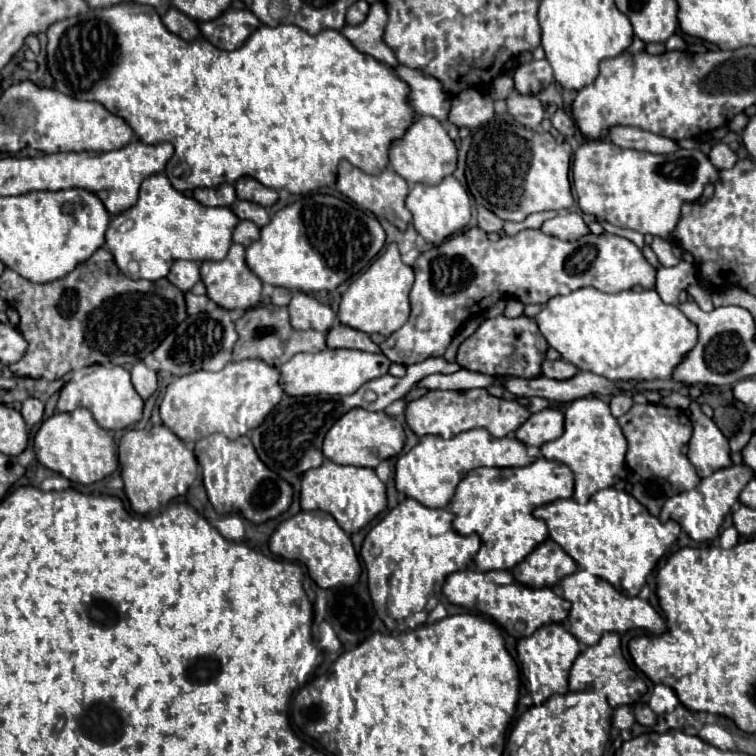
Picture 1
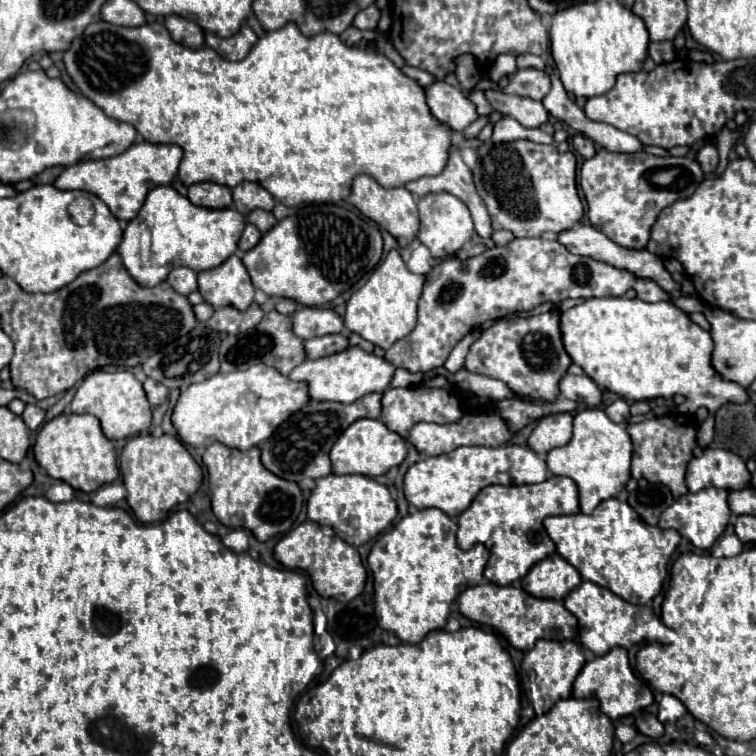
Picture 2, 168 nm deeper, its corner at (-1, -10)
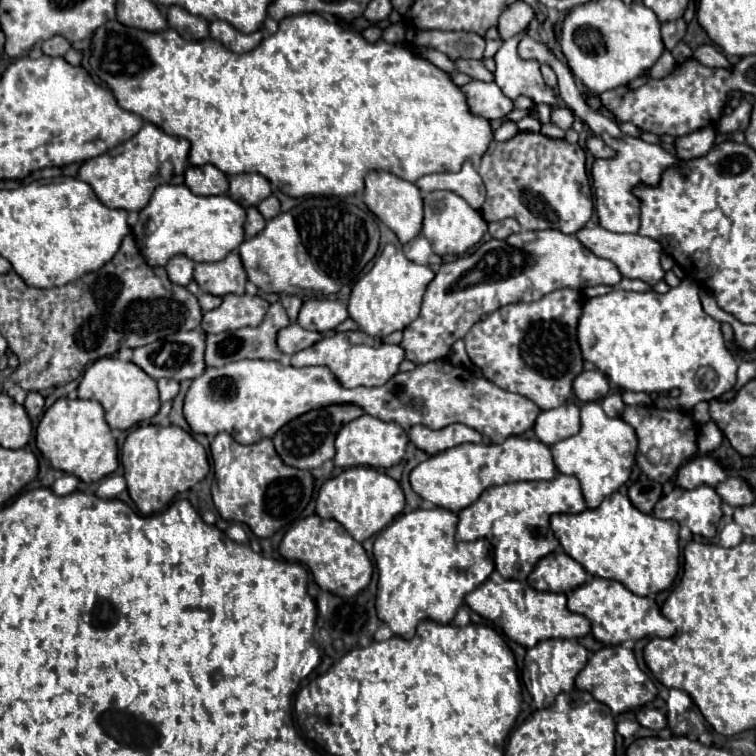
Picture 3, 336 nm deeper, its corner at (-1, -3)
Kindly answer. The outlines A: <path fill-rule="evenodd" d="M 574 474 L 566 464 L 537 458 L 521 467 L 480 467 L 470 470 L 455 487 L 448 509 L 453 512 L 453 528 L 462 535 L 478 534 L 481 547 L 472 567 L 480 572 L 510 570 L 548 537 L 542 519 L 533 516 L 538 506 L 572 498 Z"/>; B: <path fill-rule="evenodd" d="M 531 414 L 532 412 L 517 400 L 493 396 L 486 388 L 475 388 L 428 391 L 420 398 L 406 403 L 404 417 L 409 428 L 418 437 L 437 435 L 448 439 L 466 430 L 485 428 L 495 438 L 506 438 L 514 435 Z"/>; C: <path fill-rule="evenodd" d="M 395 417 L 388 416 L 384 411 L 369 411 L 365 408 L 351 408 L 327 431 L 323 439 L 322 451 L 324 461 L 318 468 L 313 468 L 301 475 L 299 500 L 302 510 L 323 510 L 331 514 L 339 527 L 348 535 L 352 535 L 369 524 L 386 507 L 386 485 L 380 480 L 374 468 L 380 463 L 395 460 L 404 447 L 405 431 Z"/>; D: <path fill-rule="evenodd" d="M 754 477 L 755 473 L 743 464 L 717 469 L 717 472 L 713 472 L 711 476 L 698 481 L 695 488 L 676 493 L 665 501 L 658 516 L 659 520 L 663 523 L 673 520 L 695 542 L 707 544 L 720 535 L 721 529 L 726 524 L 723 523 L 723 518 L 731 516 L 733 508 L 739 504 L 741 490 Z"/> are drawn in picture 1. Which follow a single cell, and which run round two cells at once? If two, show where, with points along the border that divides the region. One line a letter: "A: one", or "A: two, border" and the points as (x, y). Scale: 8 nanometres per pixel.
A: one
B: one
C: two, border (324, 459), (328, 458), (343, 465), (360, 465), (373, 469)
D: one

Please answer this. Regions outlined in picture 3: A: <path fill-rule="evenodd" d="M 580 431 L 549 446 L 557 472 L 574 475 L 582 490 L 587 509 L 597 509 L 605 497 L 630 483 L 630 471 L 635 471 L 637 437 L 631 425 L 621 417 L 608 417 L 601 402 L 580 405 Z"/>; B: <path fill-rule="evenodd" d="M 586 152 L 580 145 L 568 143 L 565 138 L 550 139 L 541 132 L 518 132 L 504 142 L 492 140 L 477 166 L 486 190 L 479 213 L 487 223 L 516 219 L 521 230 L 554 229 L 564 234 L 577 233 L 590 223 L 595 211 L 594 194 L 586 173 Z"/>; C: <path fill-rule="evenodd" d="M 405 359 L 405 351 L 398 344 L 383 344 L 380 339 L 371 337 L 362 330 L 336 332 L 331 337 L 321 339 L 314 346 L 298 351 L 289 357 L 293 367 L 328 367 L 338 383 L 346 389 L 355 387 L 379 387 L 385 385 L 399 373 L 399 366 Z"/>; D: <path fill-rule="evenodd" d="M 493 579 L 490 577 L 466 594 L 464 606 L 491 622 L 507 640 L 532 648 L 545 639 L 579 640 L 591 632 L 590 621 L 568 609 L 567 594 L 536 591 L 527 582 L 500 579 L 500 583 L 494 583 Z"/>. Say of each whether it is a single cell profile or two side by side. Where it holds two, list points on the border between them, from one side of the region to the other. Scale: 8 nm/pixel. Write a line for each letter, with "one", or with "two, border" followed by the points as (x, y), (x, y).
A: one
B: one
C: one
D: one

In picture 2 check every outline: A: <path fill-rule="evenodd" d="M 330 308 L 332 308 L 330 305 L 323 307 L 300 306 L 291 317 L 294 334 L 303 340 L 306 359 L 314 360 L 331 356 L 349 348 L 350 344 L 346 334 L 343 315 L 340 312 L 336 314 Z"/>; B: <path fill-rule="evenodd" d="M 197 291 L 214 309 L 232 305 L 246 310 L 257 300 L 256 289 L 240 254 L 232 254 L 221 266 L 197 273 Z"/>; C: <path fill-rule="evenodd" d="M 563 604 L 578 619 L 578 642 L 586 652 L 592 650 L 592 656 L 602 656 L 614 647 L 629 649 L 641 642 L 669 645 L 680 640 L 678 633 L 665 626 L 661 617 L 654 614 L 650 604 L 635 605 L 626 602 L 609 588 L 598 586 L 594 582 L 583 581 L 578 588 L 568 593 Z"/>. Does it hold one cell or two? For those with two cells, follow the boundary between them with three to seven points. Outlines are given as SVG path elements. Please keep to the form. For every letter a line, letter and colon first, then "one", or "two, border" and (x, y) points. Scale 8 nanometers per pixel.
A: two, border (345, 334), (342, 332), (328, 333), (326, 335), (310, 337), (303, 341)
B: one
C: one

